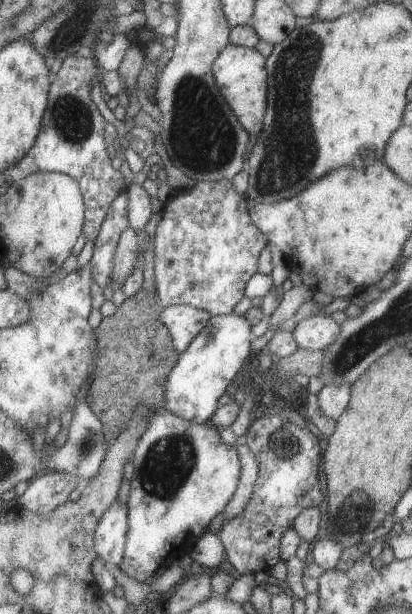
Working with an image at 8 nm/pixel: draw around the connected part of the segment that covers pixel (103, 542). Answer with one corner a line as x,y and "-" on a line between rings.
115,500
97,524
94,540
98,556
110,566
123,563
128,532
128,505

